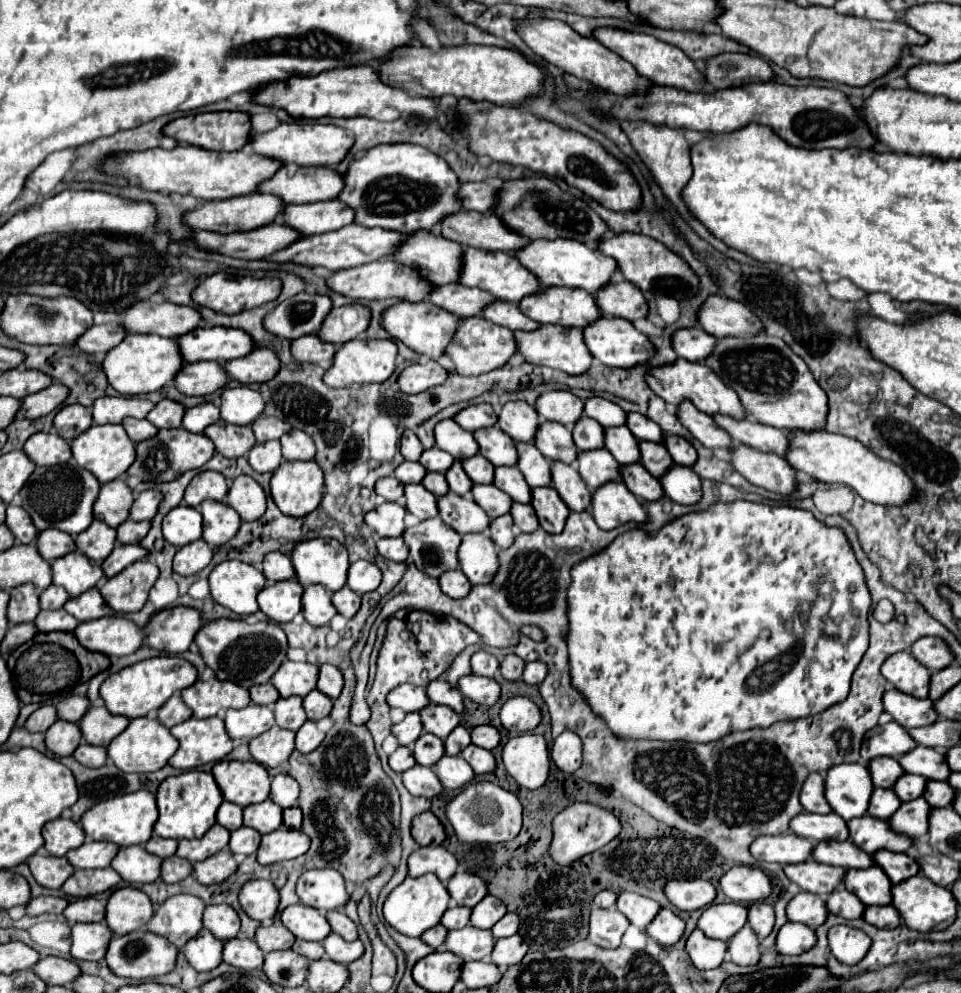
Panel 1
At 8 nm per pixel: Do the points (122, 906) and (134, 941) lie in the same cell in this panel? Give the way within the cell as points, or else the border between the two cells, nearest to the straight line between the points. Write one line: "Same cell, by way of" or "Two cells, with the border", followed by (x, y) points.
Two cells, with the border (114, 935), (124, 936), (129, 932), (134, 932), (135, 930), (140, 930), (143, 928)

